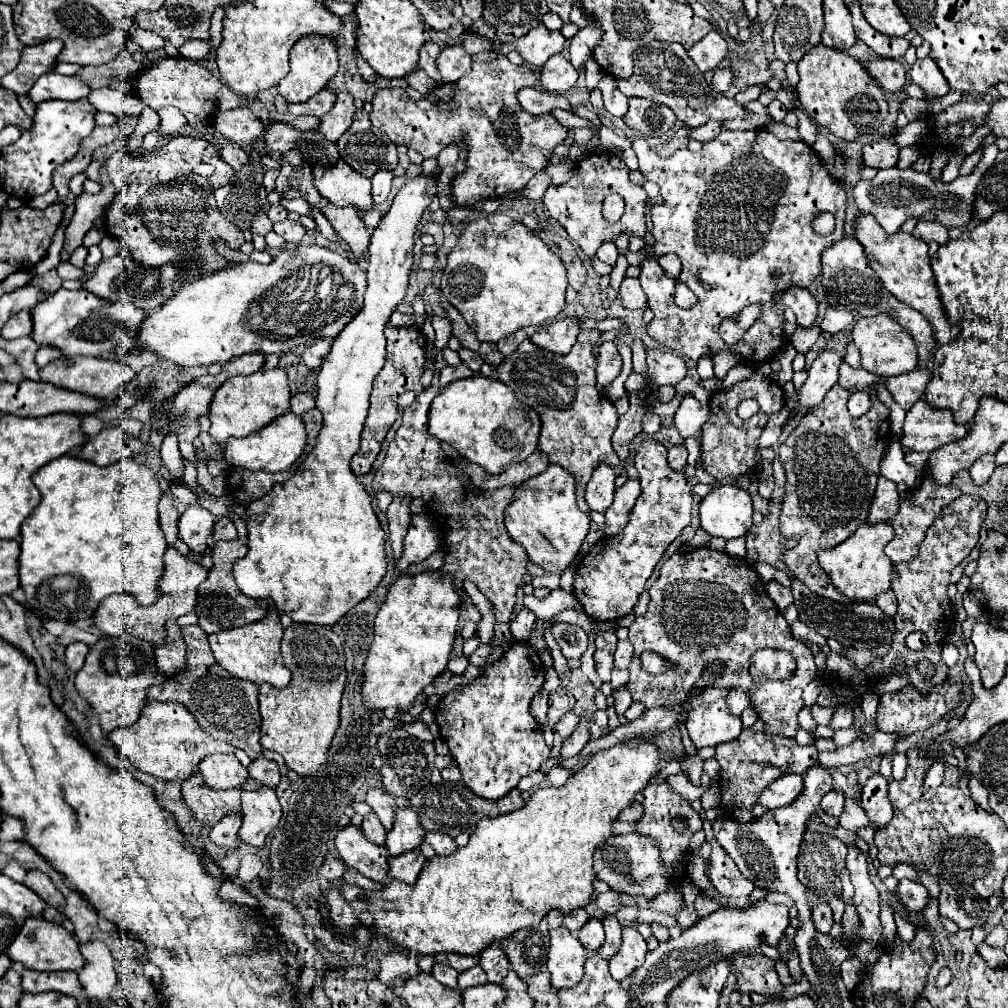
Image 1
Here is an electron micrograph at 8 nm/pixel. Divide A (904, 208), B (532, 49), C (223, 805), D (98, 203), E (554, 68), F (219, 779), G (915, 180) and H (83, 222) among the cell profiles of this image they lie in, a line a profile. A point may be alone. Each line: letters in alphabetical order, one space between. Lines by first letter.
A G
B
C
D H
E
F

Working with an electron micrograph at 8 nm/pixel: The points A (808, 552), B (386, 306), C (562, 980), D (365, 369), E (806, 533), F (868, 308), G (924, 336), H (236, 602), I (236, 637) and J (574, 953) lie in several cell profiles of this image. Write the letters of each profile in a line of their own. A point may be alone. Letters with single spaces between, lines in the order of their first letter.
A E
B D
C J
F G
H
I

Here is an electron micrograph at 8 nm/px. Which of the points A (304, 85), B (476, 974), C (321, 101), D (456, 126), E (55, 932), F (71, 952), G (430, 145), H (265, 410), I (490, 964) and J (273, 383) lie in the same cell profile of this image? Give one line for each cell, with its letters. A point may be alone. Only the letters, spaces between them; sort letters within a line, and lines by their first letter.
A
B
C
D G
E F
H J
I

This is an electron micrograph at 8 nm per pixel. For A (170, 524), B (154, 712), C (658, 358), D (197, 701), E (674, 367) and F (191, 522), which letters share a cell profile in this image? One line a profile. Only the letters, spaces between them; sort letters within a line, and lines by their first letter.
A
B
C E
D
F

